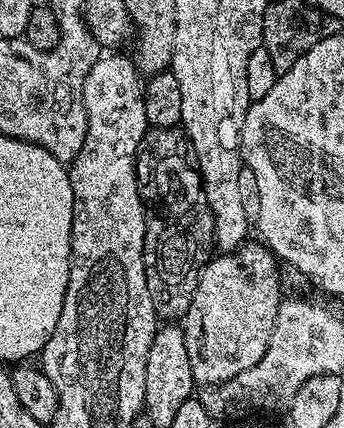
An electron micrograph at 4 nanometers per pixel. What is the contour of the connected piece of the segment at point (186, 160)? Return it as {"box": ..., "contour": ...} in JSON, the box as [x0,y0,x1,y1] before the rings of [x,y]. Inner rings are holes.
{"box":[135,128,216,323],"contour":[[[148,128],[135,156],[135,178],[139,184],[139,194],[145,211],[143,262],[149,295],[153,299],[156,318],[167,323],[175,323],[189,310],[190,300],[193,299],[194,291],[197,289],[199,273],[209,260],[207,249],[216,248],[213,211],[209,211],[209,203],[203,190],[203,178],[199,176],[199,170],[193,164],[189,142],[182,128]]]}

